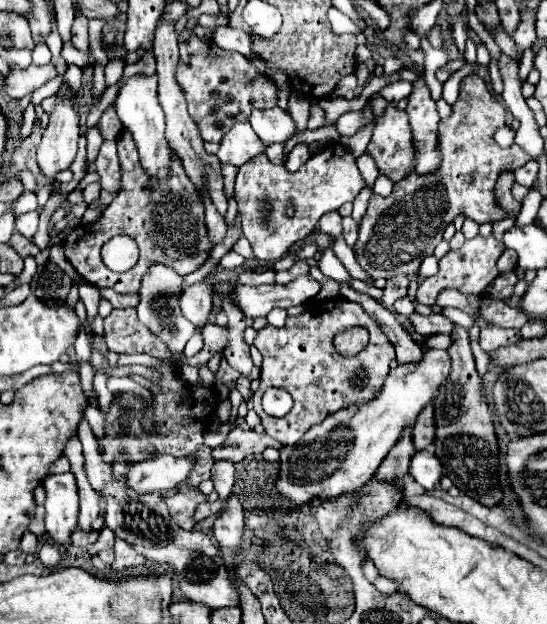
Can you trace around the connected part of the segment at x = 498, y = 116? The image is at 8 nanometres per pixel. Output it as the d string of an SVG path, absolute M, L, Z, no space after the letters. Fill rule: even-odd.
M476 74L466 76L460 82L460 96L452 104L452 114L448 118L440 120L440 124L438 124L438 152L442 156L440 168L430 174L418 174L412 166L410 172L402 180L394 182L394 192L388 198L378 196L378 194L372 194L372 198L370 198L368 210L360 224L360 238L354 244L354 254L356 254L358 264L372 278L392 278L398 274L406 274L406 276L416 274L422 260L426 256L430 256L432 250L442 240L442 232L454 220L454 216L466 216L478 224L484 224L484 222L494 224L502 218L516 218L514 212L508 212L506 208L502 208L498 204L498 200L494 196L494 186L496 186L498 176L504 170L526 164L530 160L530 156L524 154L524 150L516 144L504 150L494 142L494 132L498 128L502 128L504 124L506 124L506 110L494 98L494 94L488 90L484 78L480 78Z

